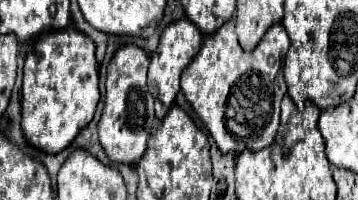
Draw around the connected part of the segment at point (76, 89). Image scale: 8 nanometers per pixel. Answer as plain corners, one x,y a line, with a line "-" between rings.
76,28
46,32
34,42
26,56
22,84
22,132
30,146
58,154
90,124
100,100
94,50
96,44

